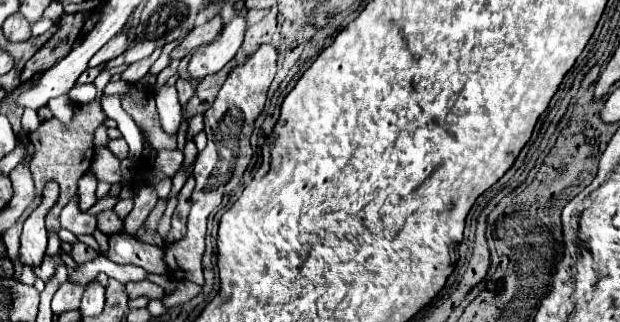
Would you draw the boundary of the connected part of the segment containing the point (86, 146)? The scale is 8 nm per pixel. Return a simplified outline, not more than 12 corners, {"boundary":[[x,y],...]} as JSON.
{"boundary":[[101,102],[75,104],[73,122],[45,120],[29,134],[31,174],[41,190],[57,180],[51,232],[89,172],[93,134],[107,120]]}

